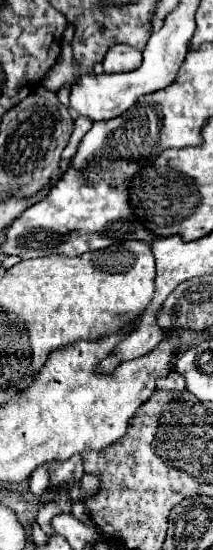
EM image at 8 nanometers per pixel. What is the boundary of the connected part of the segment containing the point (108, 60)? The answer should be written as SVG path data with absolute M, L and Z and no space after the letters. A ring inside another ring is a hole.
M113 45L103 59L103 71L105 73L133 71L141 65L142 59L142 52L129 45Z

